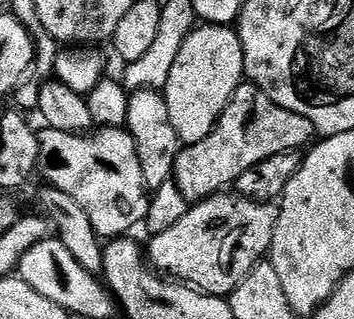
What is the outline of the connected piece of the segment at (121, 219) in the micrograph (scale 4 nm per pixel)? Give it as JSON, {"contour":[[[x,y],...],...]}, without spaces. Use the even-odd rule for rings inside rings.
{"contour":[[[50,127],[42,130],[37,133],[42,152],[39,175],[42,174],[49,187],[64,192],[79,204],[101,239],[113,240],[123,237],[135,223],[146,220],[150,198],[140,167],[138,146],[128,130],[123,127],[101,127],[85,135],[60,132]]]}

